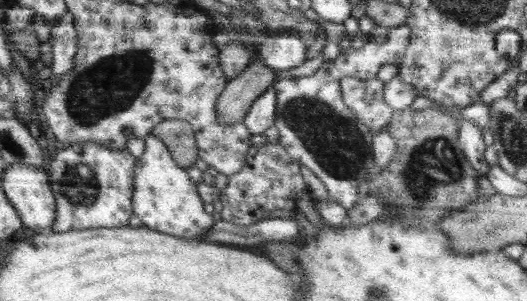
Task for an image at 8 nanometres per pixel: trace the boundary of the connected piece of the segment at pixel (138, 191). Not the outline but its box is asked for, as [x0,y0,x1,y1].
[134,134,214,239]

